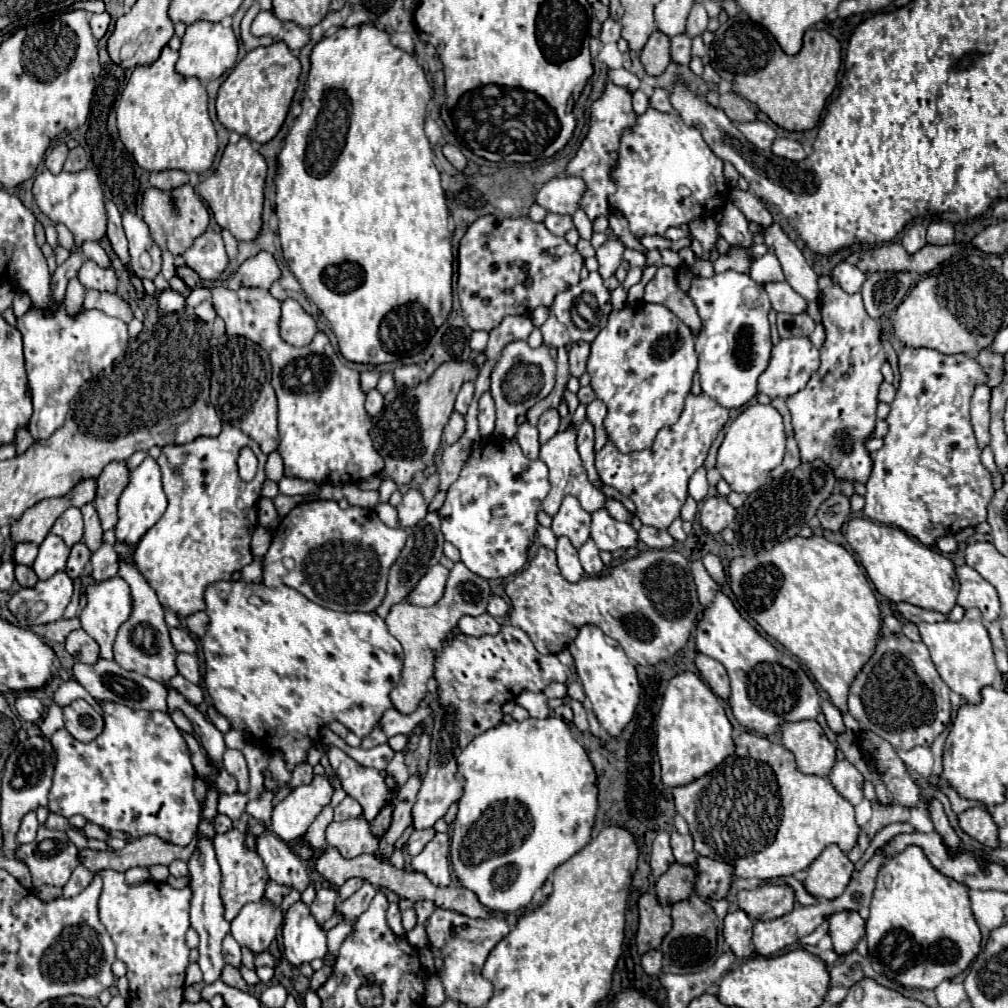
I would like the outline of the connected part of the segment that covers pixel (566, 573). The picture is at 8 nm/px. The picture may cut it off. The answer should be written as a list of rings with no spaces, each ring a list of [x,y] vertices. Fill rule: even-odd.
[[[559,537],[557,539],[555,553],[557,553],[557,561],[559,561],[561,575],[567,581],[575,583],[575,581],[579,581],[585,575],[585,571],[581,567],[581,561],[579,561],[579,555],[577,555],[577,549],[571,545],[571,541],[567,537]]]

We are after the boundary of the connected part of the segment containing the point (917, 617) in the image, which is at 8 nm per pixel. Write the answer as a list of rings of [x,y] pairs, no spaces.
[[[891,603],[891,607],[909,623],[915,623],[919,625],[921,621],[927,621],[927,623],[935,623],[935,621],[945,621],[947,617],[941,615],[941,613],[933,613],[933,611],[925,611],[921,607],[915,607],[915,605],[909,605],[909,603]]]

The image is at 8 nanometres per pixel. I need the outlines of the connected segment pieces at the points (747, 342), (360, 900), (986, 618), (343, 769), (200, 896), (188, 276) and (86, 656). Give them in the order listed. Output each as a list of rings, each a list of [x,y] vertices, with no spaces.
[[[725,271],[711,279],[695,277],[687,295],[697,305],[702,321],[695,345],[701,387],[725,409],[737,409],[757,395],[757,377],[769,361],[771,335],[767,313],[771,303],[767,293],[749,275]]]
[[[365,881],[365,883],[361,885],[361,889],[355,891],[347,901],[339,903],[337,909],[339,909],[349,921],[355,921],[355,919],[367,909],[367,905],[369,905],[369,901],[375,897],[375,893],[377,893],[377,887],[373,887],[369,881]]]
[[[961,565],[957,567],[957,577],[959,577],[959,597],[957,603],[963,609],[977,607],[983,615],[983,623],[991,623],[999,619],[999,595],[991,583],[987,583],[975,569]]]
[[[335,745],[327,747],[327,757],[347,795],[357,799],[365,819],[372,823],[381,809],[394,800],[394,788],[386,785],[383,775],[377,769],[361,767],[355,759],[351,759],[343,749]]]
[[[211,789],[207,793],[207,807],[203,809],[203,815],[209,821],[201,821],[199,823],[199,833],[201,839],[197,843],[195,853],[189,859],[189,875],[191,875],[191,891],[192,899],[190,904],[190,923],[195,927],[195,931],[201,937],[199,943],[199,967],[203,974],[205,983],[213,983],[219,979],[225,961],[221,955],[221,939],[229,933],[229,921],[225,921],[225,905],[219,897],[219,881],[221,881],[221,873],[219,873],[219,863],[215,859],[215,851],[213,851],[213,837],[215,837],[215,829],[213,829],[213,817],[217,815],[217,793],[215,789]]]
[[[179,267],[177,269],[177,275],[189,285],[189,287],[195,287],[201,279],[199,279],[199,275],[193,271],[193,269],[189,269],[189,267]]]
[[[83,629],[69,633],[65,647],[69,655],[79,663],[95,663],[99,659],[99,645]]]

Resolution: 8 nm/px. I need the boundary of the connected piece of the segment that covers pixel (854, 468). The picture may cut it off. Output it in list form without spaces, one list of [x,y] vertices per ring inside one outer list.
[[[821,277],[819,287],[823,291],[819,305],[823,313],[823,327],[827,333],[827,339],[821,347],[821,367],[813,373],[807,387],[787,399],[787,407],[793,417],[793,429],[795,439],[801,451],[801,461],[813,461],[821,457],[833,471],[835,477],[845,477],[851,481],[865,483],[871,473],[871,459],[865,449],[865,441],[869,439],[869,433],[875,427],[875,409],[877,409],[877,391],[883,381],[881,365],[887,361],[885,351],[879,339],[879,327],[877,323],[867,315],[863,309],[861,295],[849,295],[845,293],[837,283],[833,283],[831,277]]]

